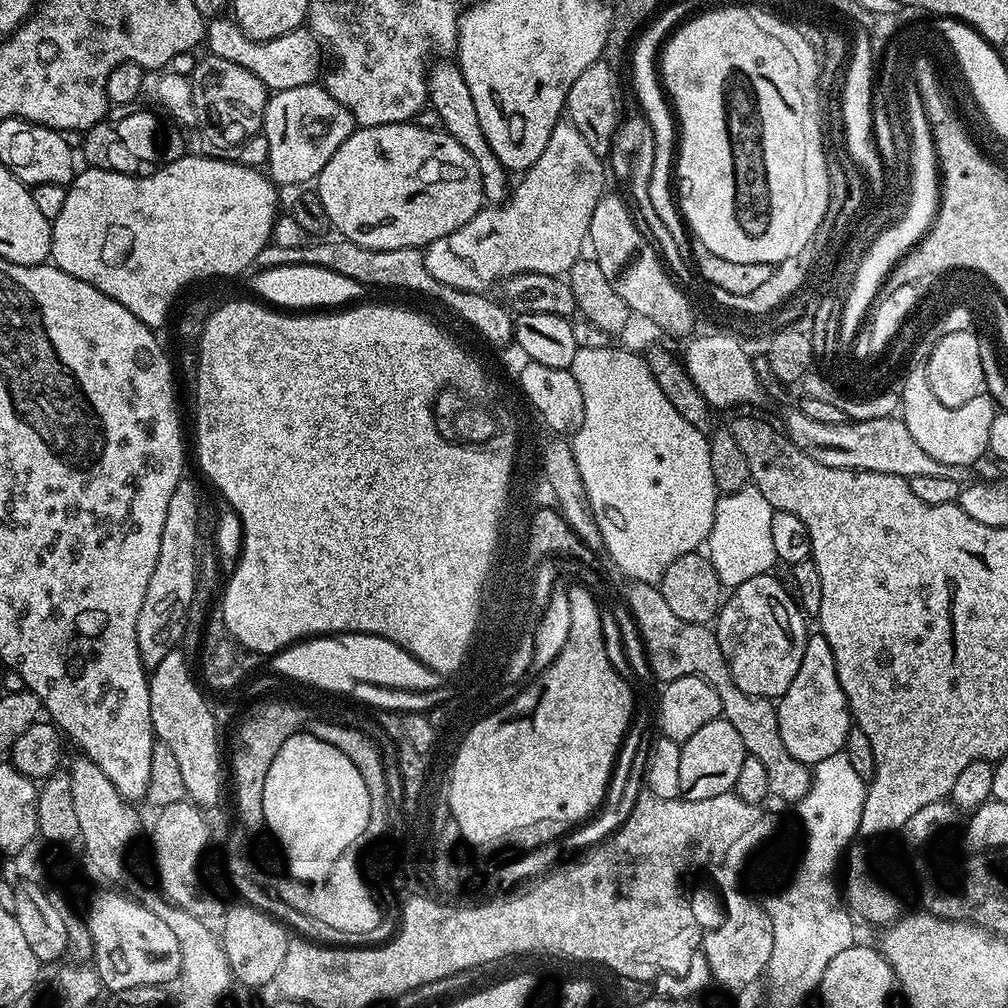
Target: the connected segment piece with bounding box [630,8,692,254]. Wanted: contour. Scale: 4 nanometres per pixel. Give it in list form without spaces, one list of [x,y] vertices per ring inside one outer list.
[[[676,8],[676,12],[669,12],[663,9],[649,23],[652,36],[644,40],[644,48],[640,48],[640,56],[630,56],[630,66],[632,66],[632,84],[636,87],[636,100],[639,111],[644,113],[644,117],[650,122],[650,130],[654,130],[654,174],[650,174],[650,202],[654,210],[658,213],[658,218],[662,218],[662,223],[670,224],[666,230],[670,230],[674,242],[678,245],[678,250],[688,254],[692,250],[692,240],[689,229],[684,222],[676,222],[680,216],[674,216],[674,209],[670,206],[678,206],[678,202],[668,202],[674,195],[674,157],[678,152],[678,121],[674,115],[674,109],[662,87],[661,77],[658,75],[658,51],[656,47],[665,43],[666,37],[681,23],[680,12],[684,8]]]

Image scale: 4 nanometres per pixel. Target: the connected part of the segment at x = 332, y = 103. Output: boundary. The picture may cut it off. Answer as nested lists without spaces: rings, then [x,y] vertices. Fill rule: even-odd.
[[[319,83],[294,86],[294,90],[272,92],[266,102],[262,135],[266,145],[266,172],[273,184],[304,184],[316,177],[334,158],[334,150],[350,138],[358,125],[356,120]]]

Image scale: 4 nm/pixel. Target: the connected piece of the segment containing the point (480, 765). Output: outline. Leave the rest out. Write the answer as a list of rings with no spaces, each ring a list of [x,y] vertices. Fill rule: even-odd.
[[[583,586],[573,587],[568,592],[568,620],[572,623],[572,629],[569,630],[568,637],[565,638],[564,645],[560,648],[560,653],[553,658],[552,665],[529,688],[521,687],[503,707],[480,718],[480,728],[474,728],[472,736],[466,737],[464,752],[460,752],[460,760],[456,760],[456,780],[452,780],[454,787],[448,789],[449,805],[456,808],[462,824],[476,835],[487,835],[491,830],[496,831],[516,824],[525,824],[530,818],[538,818],[541,822],[548,822],[548,820],[584,822],[603,805],[606,799],[608,779],[612,777],[612,765],[615,764],[616,754],[620,751],[621,744],[624,743],[624,733],[633,723],[632,692],[628,689],[627,682],[616,673],[616,668],[612,665],[611,658],[608,657],[608,648],[604,645],[604,620],[600,617],[600,608],[596,605],[595,598],[592,597],[595,595]]]

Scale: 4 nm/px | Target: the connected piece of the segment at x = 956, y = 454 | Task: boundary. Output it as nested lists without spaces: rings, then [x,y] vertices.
[[[928,377],[916,380],[916,388],[907,387],[902,390],[902,419],[908,433],[930,454],[930,458],[938,458],[940,464],[975,465],[980,455],[988,452],[990,442],[990,422],[994,422],[998,408],[991,396],[985,394],[966,402],[966,406],[946,406],[937,396],[928,396],[930,386],[924,388]]]

